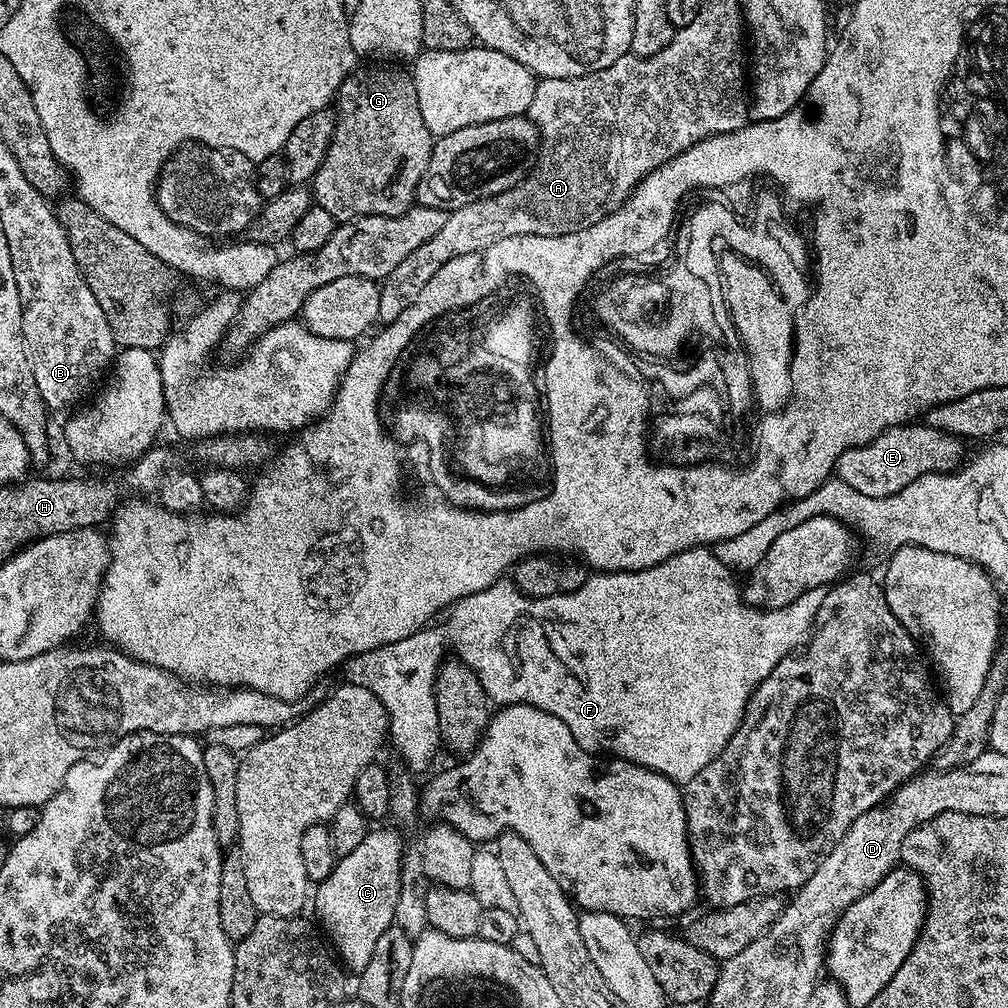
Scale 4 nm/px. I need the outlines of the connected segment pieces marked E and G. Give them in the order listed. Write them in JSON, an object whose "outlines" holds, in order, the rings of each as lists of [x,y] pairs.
{"outlines":[[[[926,422],[900,424],[878,434],[878,438],[869,444],[842,454],[836,464],[835,475],[860,494],[870,494],[870,498],[886,498],[890,494],[898,494],[898,490],[910,486],[910,482],[920,476],[931,472],[956,471],[965,459],[964,447],[966,444],[961,437],[931,428]]],[[[396,66],[357,67],[352,75],[345,78],[339,92],[334,97],[334,115],[336,125],[330,142],[330,150],[326,150],[326,158],[322,158],[322,166],[318,166],[318,174],[310,182],[310,191],[314,197],[315,207],[327,210],[337,222],[357,220],[363,216],[400,216],[406,209],[416,204],[416,187],[426,174],[426,166],[430,166],[430,154],[434,137],[426,122],[422,122],[422,110],[418,110],[418,90],[414,90],[414,82],[407,71],[399,72]]]]}

